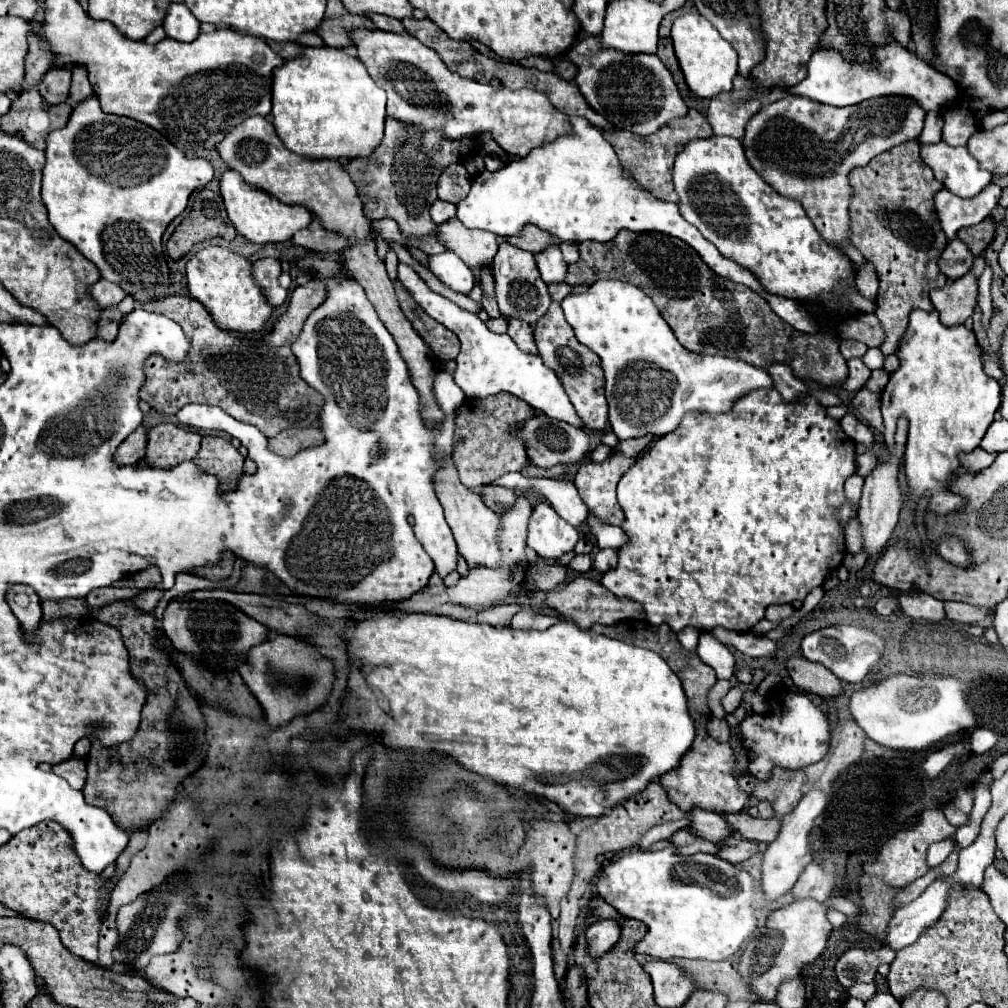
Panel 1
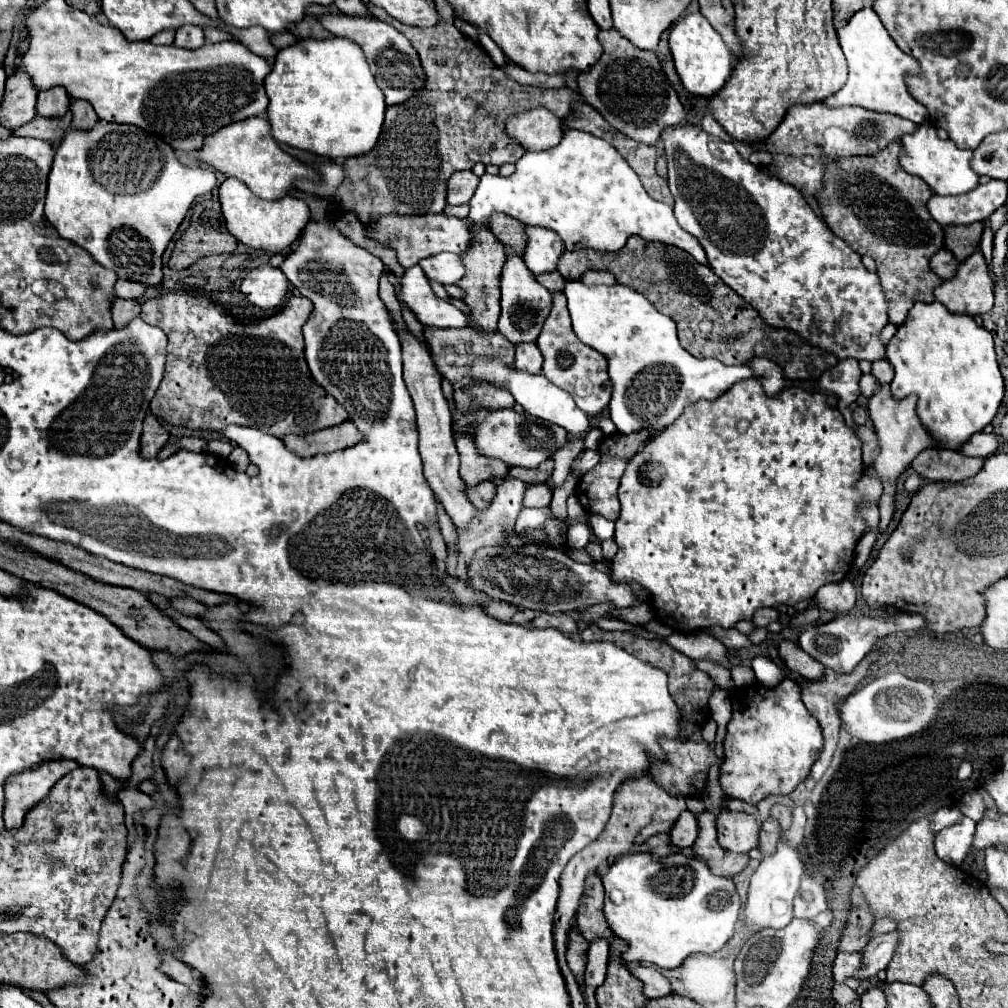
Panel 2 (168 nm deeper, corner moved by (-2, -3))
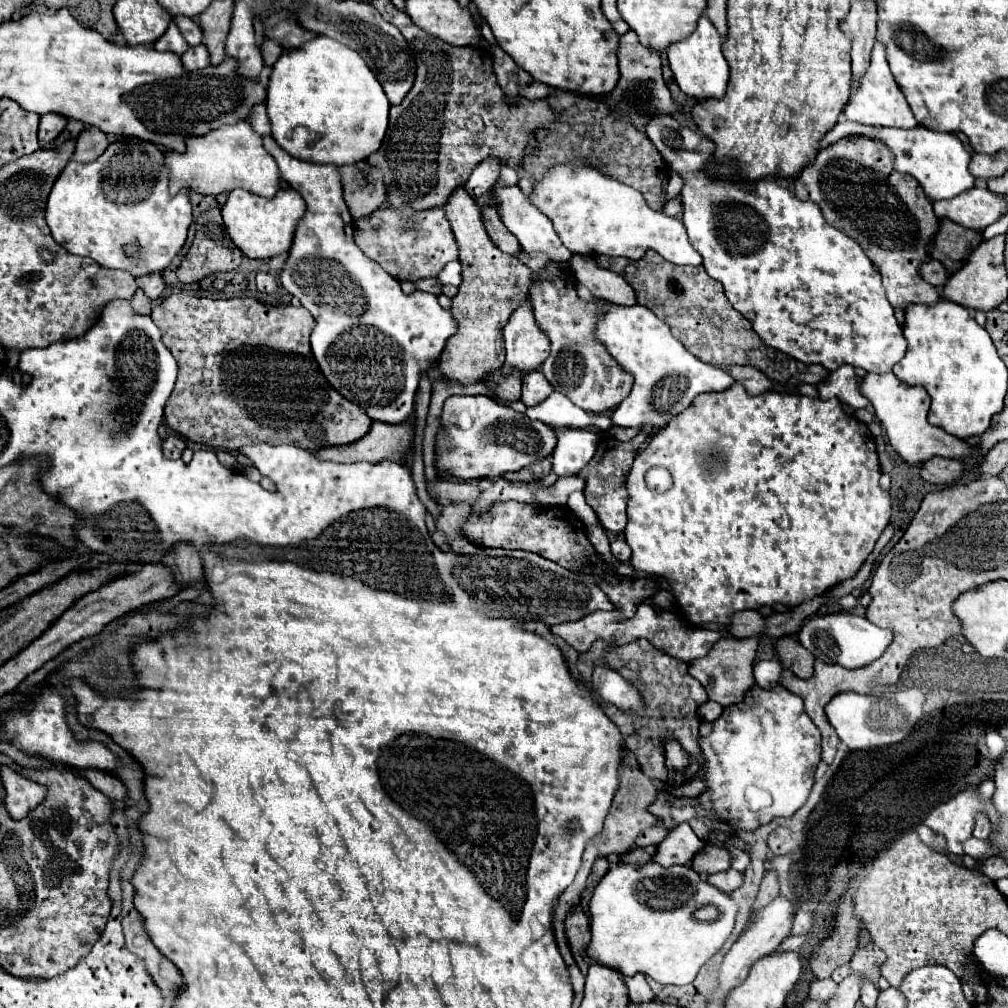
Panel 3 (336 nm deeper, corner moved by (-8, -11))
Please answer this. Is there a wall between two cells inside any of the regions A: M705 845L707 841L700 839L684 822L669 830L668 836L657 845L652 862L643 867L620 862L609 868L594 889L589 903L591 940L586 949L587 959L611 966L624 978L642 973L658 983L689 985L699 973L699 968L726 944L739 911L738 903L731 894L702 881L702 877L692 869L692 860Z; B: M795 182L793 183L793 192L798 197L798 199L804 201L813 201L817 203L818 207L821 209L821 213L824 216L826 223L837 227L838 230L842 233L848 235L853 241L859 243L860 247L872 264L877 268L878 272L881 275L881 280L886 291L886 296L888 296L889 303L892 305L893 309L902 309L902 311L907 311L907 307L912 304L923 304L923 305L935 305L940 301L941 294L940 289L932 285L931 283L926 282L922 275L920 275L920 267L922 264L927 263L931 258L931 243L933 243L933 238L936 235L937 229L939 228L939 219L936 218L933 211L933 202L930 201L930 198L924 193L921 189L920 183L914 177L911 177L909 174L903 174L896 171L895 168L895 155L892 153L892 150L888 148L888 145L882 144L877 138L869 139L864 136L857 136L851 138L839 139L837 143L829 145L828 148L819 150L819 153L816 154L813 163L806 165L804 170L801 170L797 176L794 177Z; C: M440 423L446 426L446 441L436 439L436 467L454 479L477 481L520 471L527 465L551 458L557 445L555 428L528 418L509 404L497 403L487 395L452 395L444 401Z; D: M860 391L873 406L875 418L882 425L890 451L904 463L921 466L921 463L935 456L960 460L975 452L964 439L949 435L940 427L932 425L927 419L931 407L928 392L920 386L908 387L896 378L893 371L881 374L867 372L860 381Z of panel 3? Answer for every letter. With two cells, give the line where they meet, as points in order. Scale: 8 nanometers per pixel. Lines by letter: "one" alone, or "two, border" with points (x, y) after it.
A: two, border (653, 859), (663, 866), (672, 866), (674, 864), (688, 864), (690, 866)
B: one
C: one
D: one

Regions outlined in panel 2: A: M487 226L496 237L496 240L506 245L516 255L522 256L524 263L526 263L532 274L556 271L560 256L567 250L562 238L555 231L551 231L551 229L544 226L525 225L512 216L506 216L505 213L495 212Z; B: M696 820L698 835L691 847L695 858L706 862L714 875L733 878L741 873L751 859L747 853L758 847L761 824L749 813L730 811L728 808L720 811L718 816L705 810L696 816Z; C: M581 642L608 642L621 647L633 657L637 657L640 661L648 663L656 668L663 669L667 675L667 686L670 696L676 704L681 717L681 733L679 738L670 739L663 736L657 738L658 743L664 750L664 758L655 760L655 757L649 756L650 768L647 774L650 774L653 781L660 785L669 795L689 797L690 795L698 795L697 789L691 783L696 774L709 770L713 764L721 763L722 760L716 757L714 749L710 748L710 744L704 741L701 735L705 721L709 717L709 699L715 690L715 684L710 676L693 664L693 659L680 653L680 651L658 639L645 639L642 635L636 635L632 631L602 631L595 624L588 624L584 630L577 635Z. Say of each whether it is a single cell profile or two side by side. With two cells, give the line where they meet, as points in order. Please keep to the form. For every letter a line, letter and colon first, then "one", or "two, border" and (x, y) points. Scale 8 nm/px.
A: two, border (524, 224), (525, 247), (522, 256)
B: two, border (717, 816), (717, 842), (726, 850), (744, 852), (746, 854)
C: one

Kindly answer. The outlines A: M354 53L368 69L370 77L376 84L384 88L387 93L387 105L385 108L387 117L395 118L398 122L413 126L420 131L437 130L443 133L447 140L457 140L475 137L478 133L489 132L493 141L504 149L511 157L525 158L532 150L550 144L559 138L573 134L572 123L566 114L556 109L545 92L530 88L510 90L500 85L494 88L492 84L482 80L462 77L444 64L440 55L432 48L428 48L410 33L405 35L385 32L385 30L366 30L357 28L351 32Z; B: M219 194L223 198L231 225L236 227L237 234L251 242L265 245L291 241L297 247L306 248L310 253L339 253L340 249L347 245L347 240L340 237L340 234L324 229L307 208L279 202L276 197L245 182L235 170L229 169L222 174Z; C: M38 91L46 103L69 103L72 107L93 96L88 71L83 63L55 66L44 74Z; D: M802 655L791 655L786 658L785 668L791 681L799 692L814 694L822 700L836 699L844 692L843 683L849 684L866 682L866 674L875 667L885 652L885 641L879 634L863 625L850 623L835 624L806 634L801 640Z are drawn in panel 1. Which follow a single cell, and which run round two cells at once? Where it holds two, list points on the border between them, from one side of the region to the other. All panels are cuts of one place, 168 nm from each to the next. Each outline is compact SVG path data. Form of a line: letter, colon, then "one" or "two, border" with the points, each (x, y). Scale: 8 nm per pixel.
A: one
B: two, border (313, 217), (308, 225), (300, 228), (290, 238), (291, 240)
C: two, border (70, 65), (70, 87), (67, 102)
D: two, border (802, 654), (812, 661), (821, 663), (842, 683)

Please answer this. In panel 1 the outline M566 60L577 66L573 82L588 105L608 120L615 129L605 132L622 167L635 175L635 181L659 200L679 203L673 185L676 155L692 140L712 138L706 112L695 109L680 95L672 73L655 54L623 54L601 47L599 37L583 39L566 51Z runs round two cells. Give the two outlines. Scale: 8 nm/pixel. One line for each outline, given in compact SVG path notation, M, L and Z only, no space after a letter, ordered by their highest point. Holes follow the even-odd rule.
M584 35L579 43L566 51L565 58L577 66L573 82L585 101L615 129L642 136L655 134L671 120L683 118L689 112L688 100L680 95L672 73L655 54L623 54L604 49L599 37Z
M690 106L689 112L683 118L671 120L660 130L657 130L655 134L642 136L620 129L609 132L603 131L603 133L606 141L612 144L621 166L635 175L635 181L650 190L651 195L655 198L672 203L679 203L680 201L679 194L673 185L673 166L676 155L692 140L715 136L712 126L707 120L706 112L695 109L693 106Z

